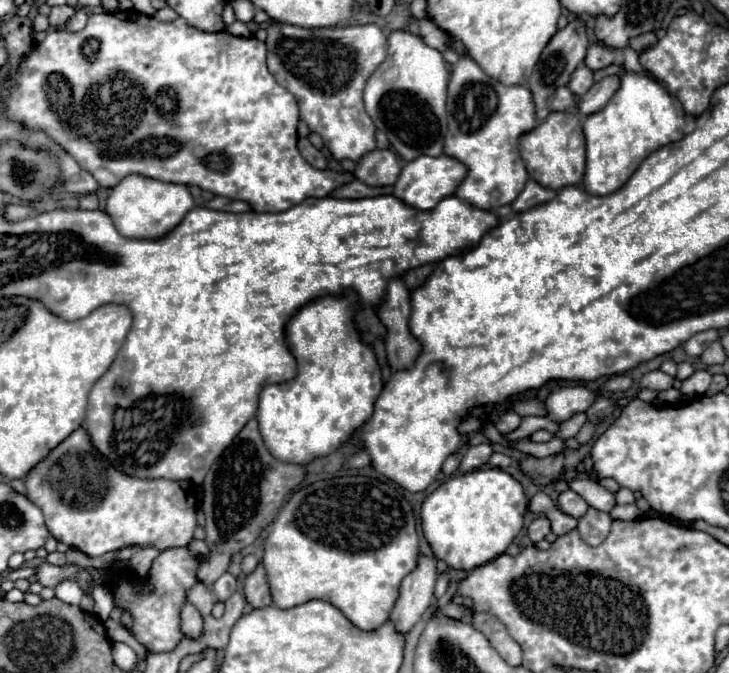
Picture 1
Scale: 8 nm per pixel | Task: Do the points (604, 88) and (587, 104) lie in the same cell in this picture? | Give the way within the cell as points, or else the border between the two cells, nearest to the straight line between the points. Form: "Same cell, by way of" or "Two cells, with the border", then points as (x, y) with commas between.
Same cell, by way of (592, 103)

